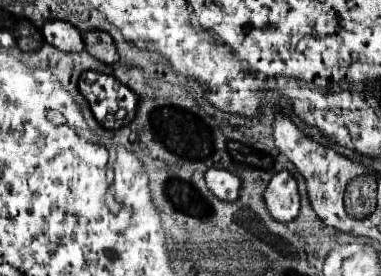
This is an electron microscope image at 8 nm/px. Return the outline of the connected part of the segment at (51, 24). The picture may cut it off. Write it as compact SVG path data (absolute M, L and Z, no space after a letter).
M59 19L45 21L43 37L49 45L53 45L55 49L65 51L65 53L73 53L73 51L77 53L77 51L85 49L81 31L75 25L67 23L67 21L59 21Z

